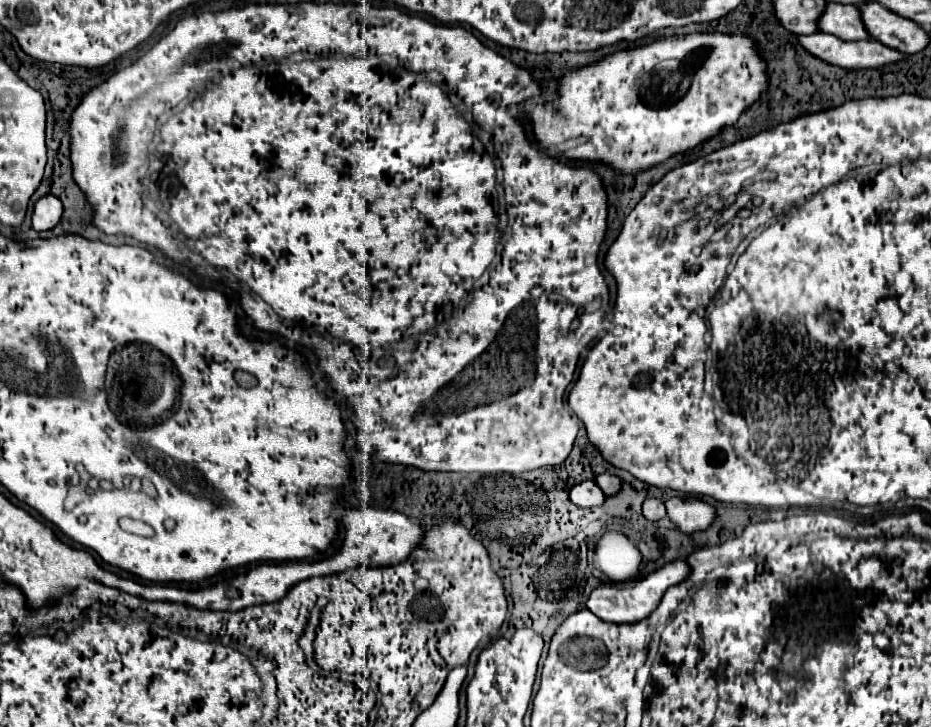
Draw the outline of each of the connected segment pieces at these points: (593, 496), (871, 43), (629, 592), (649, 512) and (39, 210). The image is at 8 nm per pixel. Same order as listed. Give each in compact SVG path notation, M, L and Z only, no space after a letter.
M583 480L583 482L575 484L569 492L569 498L573 504L577 504L581 508L593 508L593 506L601 506L605 502L605 494L593 480Z
M823 32L797 36L797 40L809 54L817 56L823 62L843 68L879 68L891 64L891 60L903 58L901 52L887 48L877 40L845 42L837 36L823 34Z
M673 560L669 564L665 564L663 568L647 574L641 582L637 582L635 586L631 588L617 588L617 586L601 586L601 588L595 588L587 600L587 608L601 620L607 620L607 622L615 622L615 624L633 624L633 622L639 622L643 618L647 618L657 606L659 606L659 600L661 596L665 594L665 590L671 586L671 584L679 584L681 580L685 580L689 576L689 566L685 560Z
M647 498L645 504L643 504L643 516L647 520L653 520L653 522L661 520L665 516L665 504L663 504L663 500L659 500L659 498Z
M55 196L39 198L39 202L35 204L35 212L33 212L33 230L35 232L53 230L61 220L61 212L63 212L63 206L59 198Z

